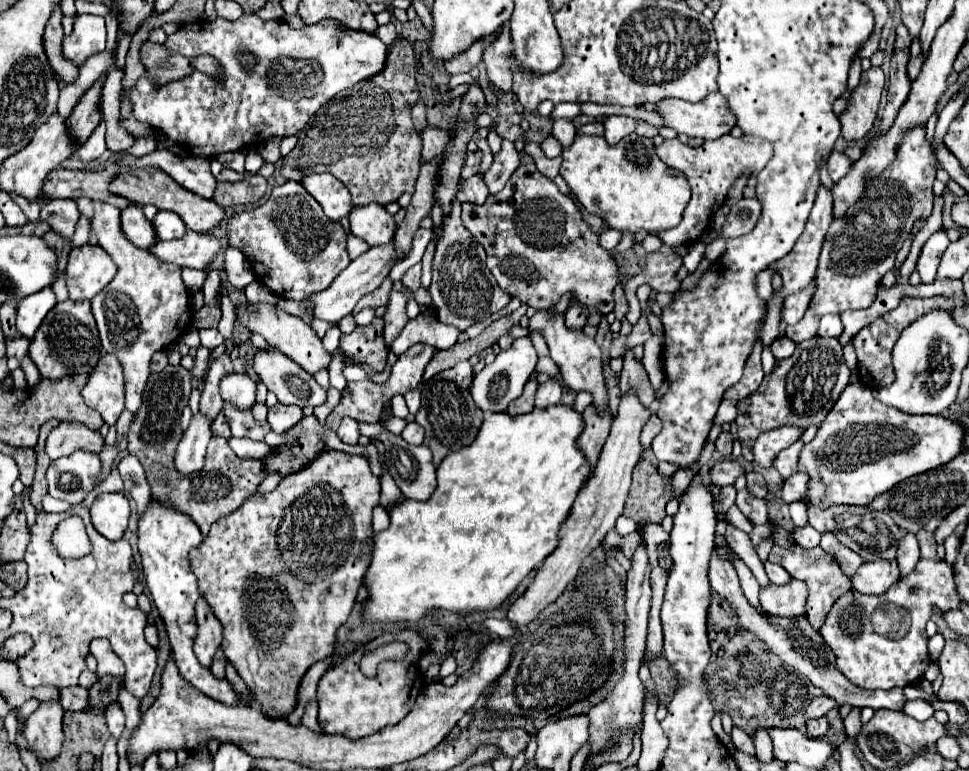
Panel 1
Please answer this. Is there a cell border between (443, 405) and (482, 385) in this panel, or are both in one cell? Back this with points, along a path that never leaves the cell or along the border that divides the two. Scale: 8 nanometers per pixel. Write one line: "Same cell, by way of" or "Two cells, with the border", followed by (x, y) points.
Two cells, with the border (474, 376), (473, 383), (470, 389), (470, 395), (472, 396), (472, 399), (475, 401), (475, 404), (482, 411), (484, 411), (485, 414)

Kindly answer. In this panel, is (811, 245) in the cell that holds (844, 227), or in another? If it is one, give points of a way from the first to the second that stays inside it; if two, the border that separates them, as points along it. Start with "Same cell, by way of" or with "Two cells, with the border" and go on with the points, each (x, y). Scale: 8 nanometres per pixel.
Two cells, with the border (814, 281), (822, 245), (834, 219)

